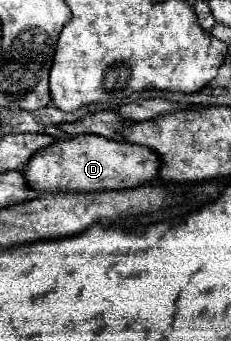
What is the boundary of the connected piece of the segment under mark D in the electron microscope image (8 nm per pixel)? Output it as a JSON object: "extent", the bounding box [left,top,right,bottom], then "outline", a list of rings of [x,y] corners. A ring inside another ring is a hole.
{"extent":[23,134,159,192],"outline":[[[93,134],[59,140],[45,150],[39,150],[25,166],[23,178],[31,190],[39,192],[93,192],[93,190],[127,190],[143,186],[159,172],[159,156],[129,142],[115,142]]]}

